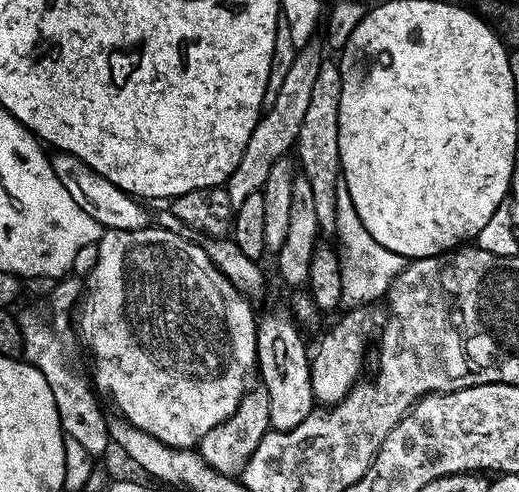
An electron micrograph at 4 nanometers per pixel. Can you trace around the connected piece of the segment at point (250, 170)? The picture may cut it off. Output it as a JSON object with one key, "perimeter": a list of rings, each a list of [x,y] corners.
{"perimeter":[[[311,42],[297,49],[292,58],[292,66],[288,66],[288,74],[284,74],[284,83],[276,93],[273,107],[256,122],[256,130],[252,130],[252,138],[248,138],[248,146],[244,146],[244,154],[240,154],[240,162],[236,162],[236,170],[226,180],[224,185],[228,198],[234,205],[244,202],[248,194],[261,192],[268,182],[268,173],[272,166],[287,155],[286,151],[293,149],[298,142],[300,125],[304,123],[304,113],[308,110],[308,102],[312,99],[312,86],[316,82],[316,74],[320,74],[320,66],[324,62],[323,45]]]}

